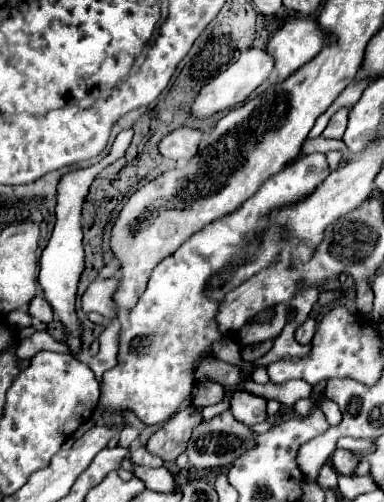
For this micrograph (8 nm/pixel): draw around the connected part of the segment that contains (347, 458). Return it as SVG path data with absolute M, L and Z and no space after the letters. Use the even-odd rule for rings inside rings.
M337 448L335 452L333 452L333 456L331 456L331 464L333 464L333 468L339 472L339 474L345 474L345 476L349 476L351 472L353 472L353 468L357 466L357 454L353 454L351 450L341 450L341 448Z

